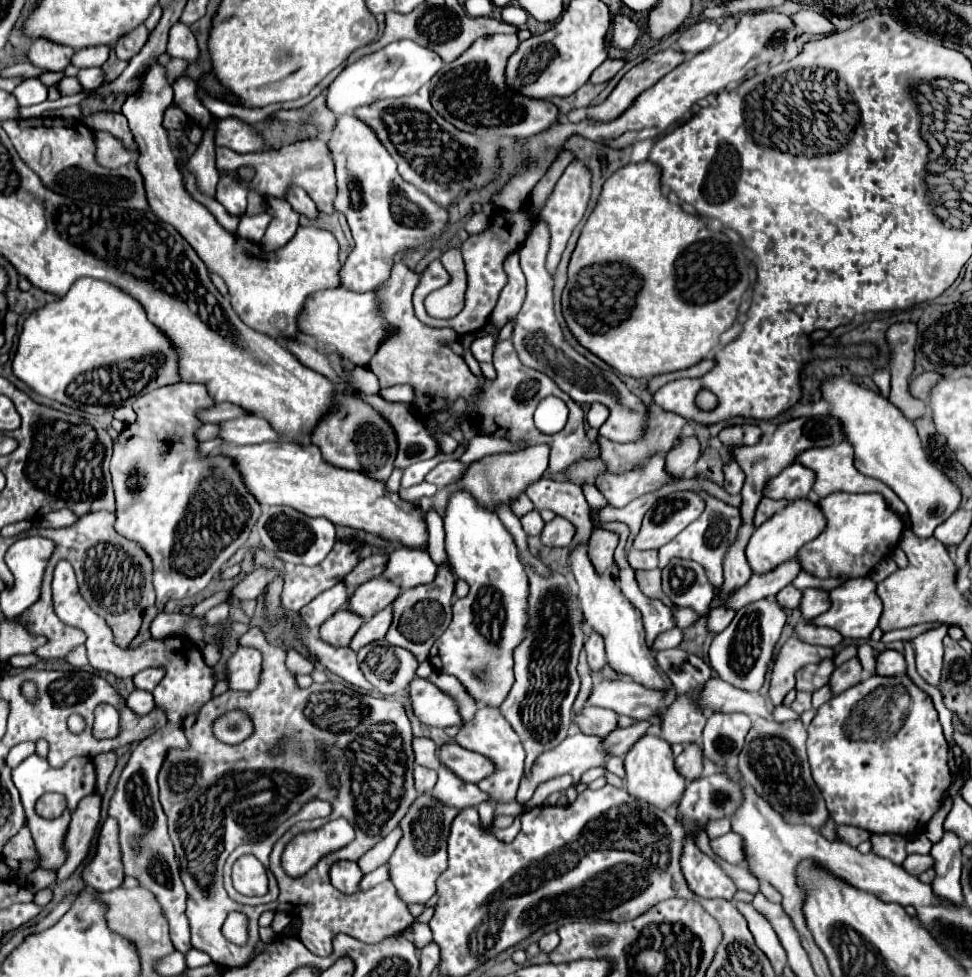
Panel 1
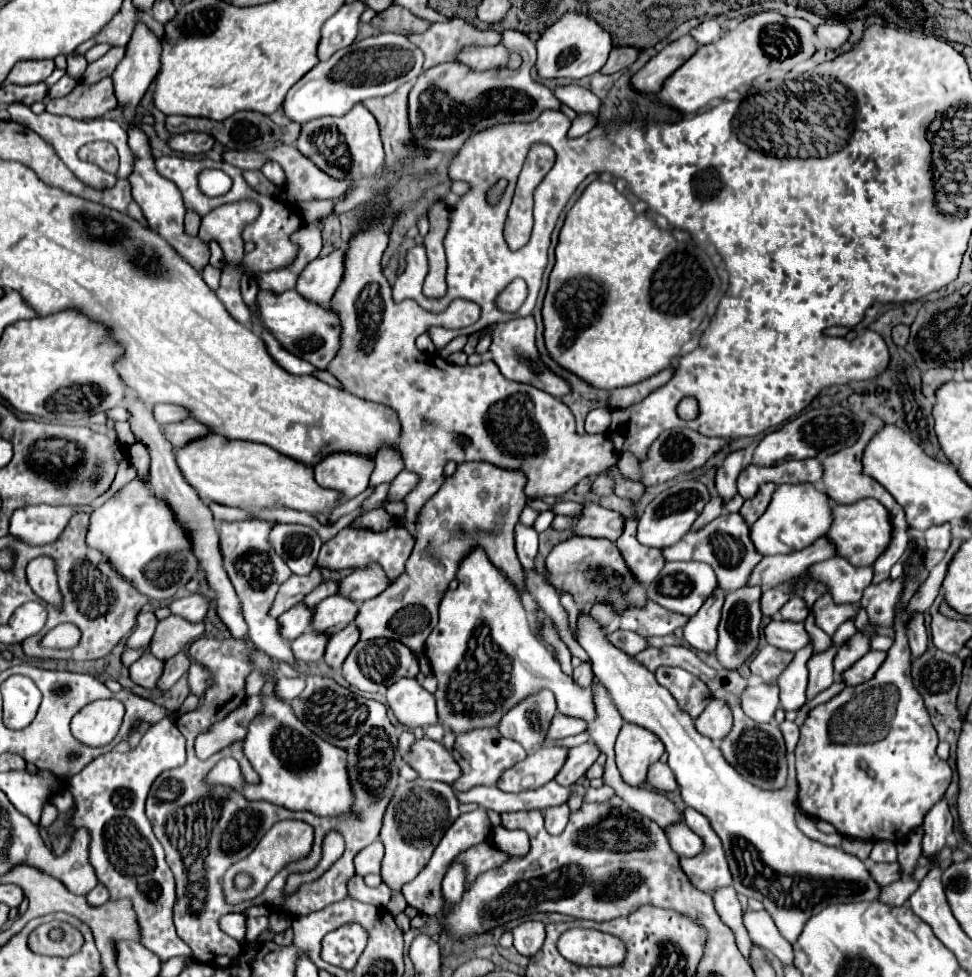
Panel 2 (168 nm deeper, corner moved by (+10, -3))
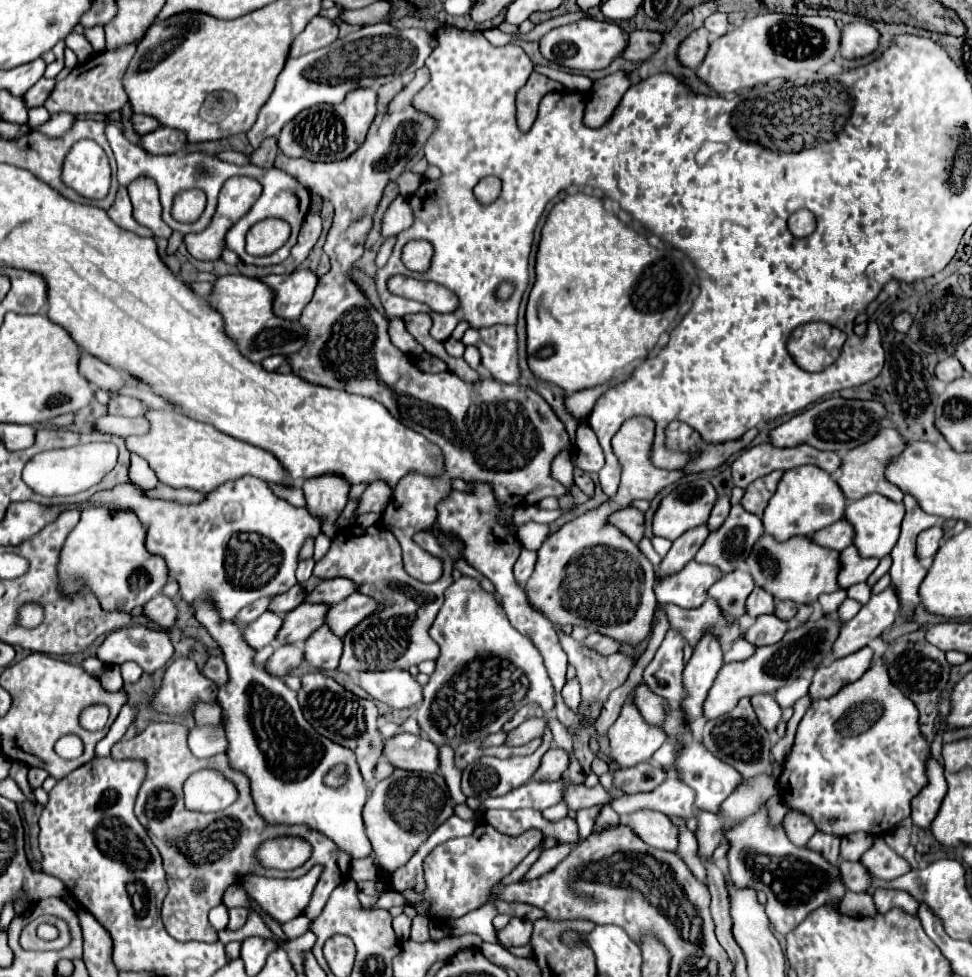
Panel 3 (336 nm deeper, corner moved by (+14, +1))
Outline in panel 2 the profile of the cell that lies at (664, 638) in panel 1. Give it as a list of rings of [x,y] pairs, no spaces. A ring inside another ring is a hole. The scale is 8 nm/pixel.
[[[616,630],[616,632],[612,632],[608,638],[610,638],[610,642],[612,642],[614,646],[618,646],[618,648],[624,650],[624,652],[628,652],[630,656],[636,656],[638,652],[642,652],[642,650],[648,648],[648,640],[646,640],[644,636],[640,636],[640,634],[636,634],[636,632]]]

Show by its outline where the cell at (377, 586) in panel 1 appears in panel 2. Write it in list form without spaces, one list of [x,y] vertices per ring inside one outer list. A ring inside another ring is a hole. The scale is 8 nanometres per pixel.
[[[334,594],[326,600],[322,600],[314,612],[312,628],[318,632],[340,632],[344,626],[352,624],[356,618],[358,606],[354,602],[348,602],[348,598],[340,598],[340,594]]]

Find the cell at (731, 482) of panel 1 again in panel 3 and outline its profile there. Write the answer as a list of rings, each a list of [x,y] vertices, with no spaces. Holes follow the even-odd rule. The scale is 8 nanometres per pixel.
[[[704,524],[704,526],[696,528],[696,530],[688,530],[688,532],[682,534],[680,538],[676,538],[674,544],[672,544],[672,548],[668,550],[668,554],[664,556],[664,560],[662,560],[660,566],[658,566],[656,580],[680,572],[690,560],[694,560],[696,552],[700,550],[700,546],[702,546],[704,540],[706,540],[706,536],[708,536],[708,528],[706,528],[706,524]]]

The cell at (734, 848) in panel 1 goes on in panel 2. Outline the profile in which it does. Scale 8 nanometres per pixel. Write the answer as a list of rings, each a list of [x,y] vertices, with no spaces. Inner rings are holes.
[[[674,824],[668,826],[666,836],[670,840],[672,850],[676,850],[678,856],[696,856],[704,850],[704,842],[700,836],[696,836],[686,824]]]

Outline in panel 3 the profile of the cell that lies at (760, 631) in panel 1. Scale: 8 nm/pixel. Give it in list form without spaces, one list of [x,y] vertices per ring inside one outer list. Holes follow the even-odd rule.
[[[732,570],[710,588],[710,596],[718,600],[726,618],[742,618],[746,614],[746,598],[754,588],[754,580],[746,570]]]

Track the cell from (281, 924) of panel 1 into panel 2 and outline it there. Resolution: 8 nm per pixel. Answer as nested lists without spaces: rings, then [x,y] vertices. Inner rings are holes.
[[[258,916],[258,918],[248,918],[248,932],[246,932],[246,938],[248,938],[248,942],[258,942],[258,936],[262,934],[262,932],[266,932],[268,930],[268,926],[270,926],[270,920],[268,920],[268,916]]]

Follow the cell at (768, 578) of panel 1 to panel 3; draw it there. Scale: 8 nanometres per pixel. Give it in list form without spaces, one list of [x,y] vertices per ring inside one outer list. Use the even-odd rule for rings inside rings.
[[[838,520],[836,524],[826,526],[824,530],[818,530],[812,536],[812,540],[818,542],[820,546],[826,546],[826,548],[832,548],[838,552],[848,548],[852,544],[852,538],[854,538],[854,530],[852,530],[852,524],[846,520]]]

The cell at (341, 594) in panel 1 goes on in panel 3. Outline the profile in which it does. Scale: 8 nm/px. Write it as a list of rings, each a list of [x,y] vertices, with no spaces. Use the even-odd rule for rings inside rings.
[[[264,612],[260,618],[250,622],[242,630],[242,636],[244,636],[244,640],[248,640],[248,646],[252,650],[260,650],[260,648],[264,648],[264,646],[274,642],[276,632],[280,630],[280,624],[282,624],[282,616],[280,614]]]

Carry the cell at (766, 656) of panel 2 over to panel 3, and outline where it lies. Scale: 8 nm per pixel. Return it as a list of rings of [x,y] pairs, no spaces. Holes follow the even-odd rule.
[[[744,638],[736,640],[728,652],[724,652],[724,662],[736,662],[736,660],[746,660],[750,654],[754,654],[756,646],[744,642]]]

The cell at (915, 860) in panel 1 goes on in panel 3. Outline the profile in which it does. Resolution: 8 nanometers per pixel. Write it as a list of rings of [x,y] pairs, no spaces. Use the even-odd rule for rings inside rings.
[[[840,862],[840,880],[850,892],[864,892],[872,882],[868,870],[860,862]]]

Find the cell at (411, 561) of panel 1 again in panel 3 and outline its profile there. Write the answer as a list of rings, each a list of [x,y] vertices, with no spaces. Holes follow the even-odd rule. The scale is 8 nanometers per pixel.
[[[332,578],[332,580],[322,580],[304,602],[310,604],[336,604],[340,600],[344,600],[348,594],[356,592],[354,582],[350,582],[348,578]]]

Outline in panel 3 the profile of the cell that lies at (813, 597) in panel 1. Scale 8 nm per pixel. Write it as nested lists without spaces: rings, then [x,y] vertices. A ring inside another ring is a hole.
[[[782,600],[782,602],[778,602],[776,604],[776,616],[780,618],[780,620],[792,620],[794,616],[796,616],[796,612],[798,612],[798,606],[792,602],[792,600]]]

